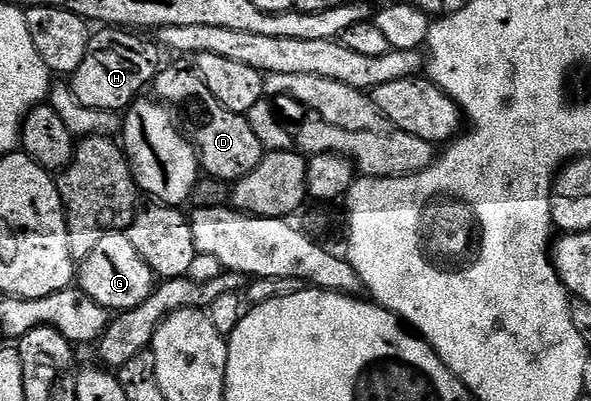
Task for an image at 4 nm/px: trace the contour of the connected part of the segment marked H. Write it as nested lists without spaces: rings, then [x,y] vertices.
[[[106,26],[95,31],[90,38],[88,54],[84,62],[69,77],[68,85],[75,98],[84,107],[95,111],[121,113],[153,85],[155,76],[163,67],[163,53],[153,39],[145,40],[145,35],[134,30],[123,30],[117,26]]]

